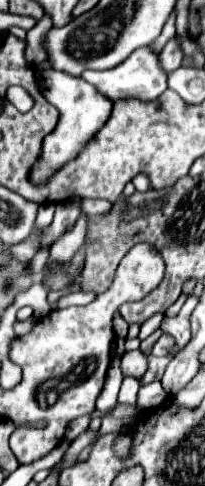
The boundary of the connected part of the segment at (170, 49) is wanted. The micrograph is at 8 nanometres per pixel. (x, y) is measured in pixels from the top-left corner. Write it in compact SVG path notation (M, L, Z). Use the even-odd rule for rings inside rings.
M171 38L165 48L161 50L159 54L159 60L161 60L161 66L167 70L167 72L173 72L181 66L181 60L183 60L183 50L177 42L177 38Z

